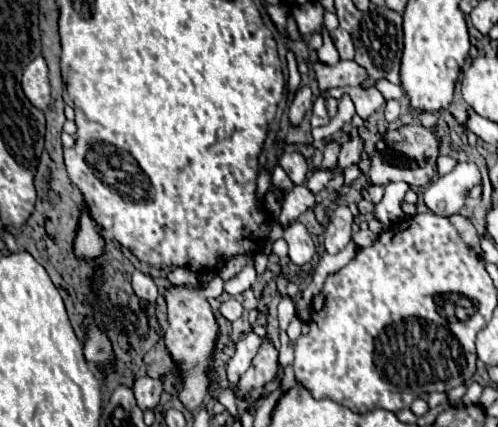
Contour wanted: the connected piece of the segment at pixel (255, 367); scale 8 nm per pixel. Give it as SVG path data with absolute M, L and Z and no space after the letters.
M262 336L262 344L250 364L250 368L240 376L236 398L244 398L256 390L260 390L266 382L272 382L276 378L278 370L278 350L270 336Z

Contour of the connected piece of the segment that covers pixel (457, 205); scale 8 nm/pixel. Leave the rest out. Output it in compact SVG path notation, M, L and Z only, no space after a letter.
M472 162L456 164L450 174L432 180L424 188L424 204L436 216L456 216L464 208L466 196L474 184L480 184L478 166Z

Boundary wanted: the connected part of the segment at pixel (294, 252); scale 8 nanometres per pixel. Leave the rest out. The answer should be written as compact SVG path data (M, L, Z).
M298 220L290 222L284 232L282 232L282 238L288 242L288 256L290 260L296 264L296 266L304 266L306 262L312 260L314 256L314 242L310 238L310 232L306 230L304 224L300 224Z

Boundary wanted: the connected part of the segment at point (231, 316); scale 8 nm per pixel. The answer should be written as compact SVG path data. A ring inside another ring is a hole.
M230 298L226 302L220 304L220 314L226 318L226 320L238 320L242 316L242 304L236 300L236 298Z

